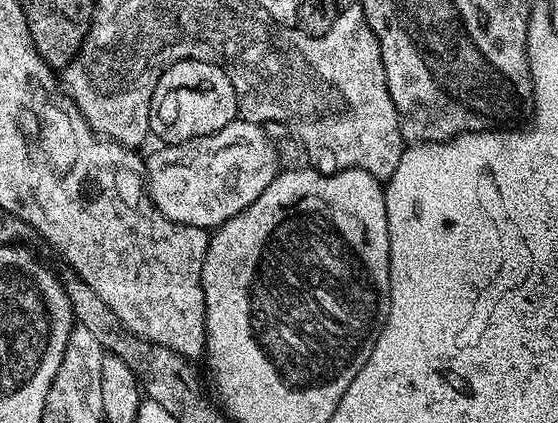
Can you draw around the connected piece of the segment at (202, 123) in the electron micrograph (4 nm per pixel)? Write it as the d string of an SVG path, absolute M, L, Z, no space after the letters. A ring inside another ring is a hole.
M179 61L171 65L165 73L158 79L158 87L154 87L154 95L152 96L152 102L150 103L150 127L152 128L151 136L157 137L157 142L166 145L177 145L183 141L189 141L190 139L198 139L199 137L205 137L211 133L219 131L220 128L226 127L231 121L236 120L238 117L238 110L236 108L236 96L234 95L234 87L230 83L230 79L224 74L223 68L218 65L213 65L210 61Z

